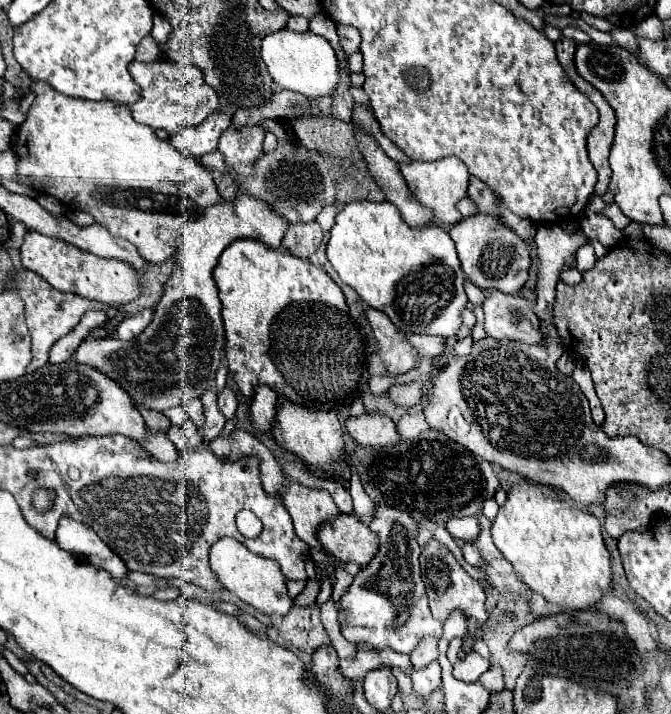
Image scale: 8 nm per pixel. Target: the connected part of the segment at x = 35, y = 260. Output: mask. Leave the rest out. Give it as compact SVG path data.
M28 232L26 240L20 248L24 268L36 272L46 282L50 282L60 292L72 292L84 298L92 298L104 302L108 306L122 306L130 300L136 300L142 294L140 272L134 270L128 262L114 258L100 258L96 254L78 250L66 242L54 240L50 236L42 236L38 232Z

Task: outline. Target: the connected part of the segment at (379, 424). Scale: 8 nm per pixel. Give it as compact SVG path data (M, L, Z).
M362 414L358 418L348 418L346 430L364 448L390 448L402 440L396 424L382 414Z

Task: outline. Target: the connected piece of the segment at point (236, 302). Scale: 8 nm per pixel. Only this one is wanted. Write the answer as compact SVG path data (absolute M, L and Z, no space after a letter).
M236 240L222 252L214 268L214 282L222 302L228 370L246 402L252 400L260 384L266 384L292 404L310 410L340 410L368 388L368 336L350 316L342 290L322 268L288 252L270 250L256 240Z

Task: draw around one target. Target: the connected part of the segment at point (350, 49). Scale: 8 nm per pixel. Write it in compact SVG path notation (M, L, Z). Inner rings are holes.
M338 26L338 36L340 36L340 44L348 56L360 52L360 32L356 28Z

